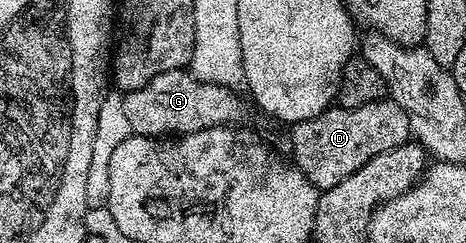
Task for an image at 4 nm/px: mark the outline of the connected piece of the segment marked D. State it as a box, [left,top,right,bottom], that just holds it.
[290,100,411,192]

